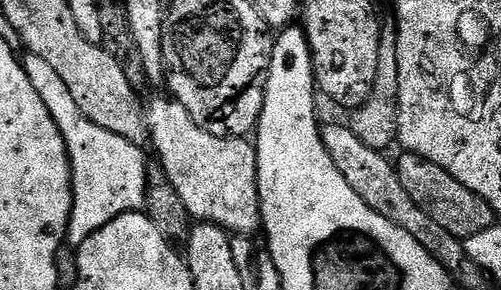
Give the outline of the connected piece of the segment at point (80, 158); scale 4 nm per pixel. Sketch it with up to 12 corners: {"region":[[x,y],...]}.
{"region":[[43,57],[22,59],[72,170],[67,246],[143,212],[143,146],[78,109]]}

